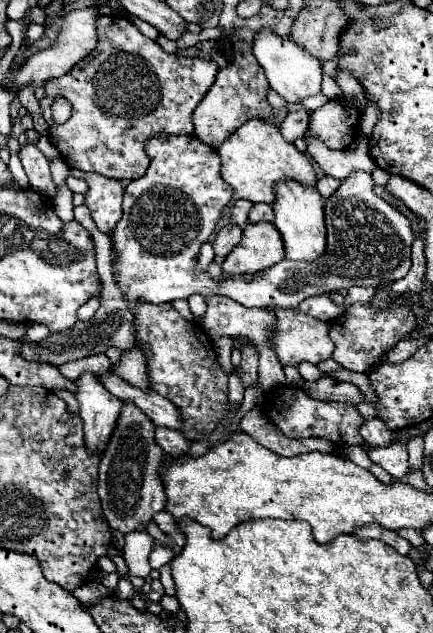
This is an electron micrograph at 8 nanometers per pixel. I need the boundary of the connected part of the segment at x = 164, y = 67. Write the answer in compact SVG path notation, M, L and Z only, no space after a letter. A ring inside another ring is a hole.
M102 16L96 26L100 36L96 50L76 64L72 72L50 80L40 106L44 120L52 126L48 136L70 168L96 172L114 180L134 180L144 176L150 166L150 162L142 162L142 144L152 136L194 134L192 112L214 84L218 64L202 58L164 54L154 40L146 38L122 16ZM56 98L72 104L70 118L60 126L52 124L52 102Z

